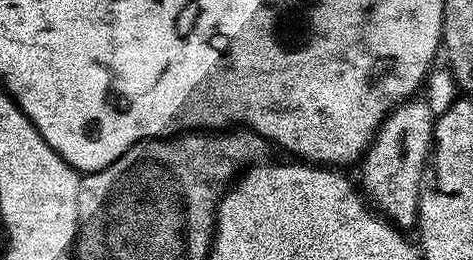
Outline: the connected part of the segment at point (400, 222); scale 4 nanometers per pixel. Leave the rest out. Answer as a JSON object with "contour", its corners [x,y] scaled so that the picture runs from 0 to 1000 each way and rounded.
{"contour":[[[865,385],[837,408],[795,496],[795,519],[772,577],[759,642],[770,681],[765,731],[776,773],[831,869],[856,892],[879,869],[888,715],[896,704],[896,662],[909,635],[922,462],[924,442],[909,431],[909,400],[901,388]]]}

